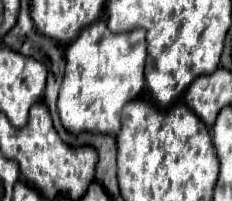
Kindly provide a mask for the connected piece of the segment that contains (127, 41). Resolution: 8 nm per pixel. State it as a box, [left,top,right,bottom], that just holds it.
[58,21,146,135]

